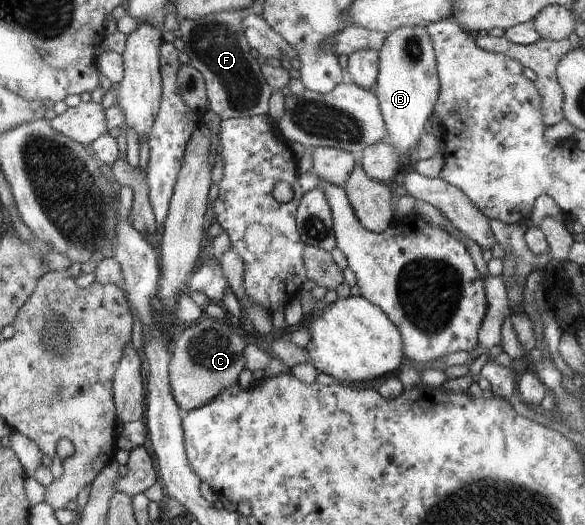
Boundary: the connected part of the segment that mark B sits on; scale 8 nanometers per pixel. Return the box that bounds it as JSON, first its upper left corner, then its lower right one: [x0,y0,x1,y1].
[347,26,440,156]

